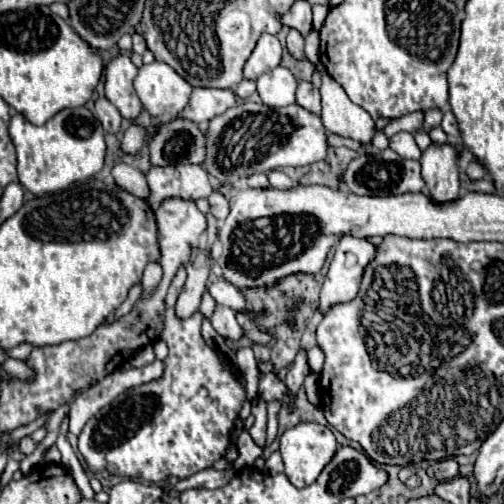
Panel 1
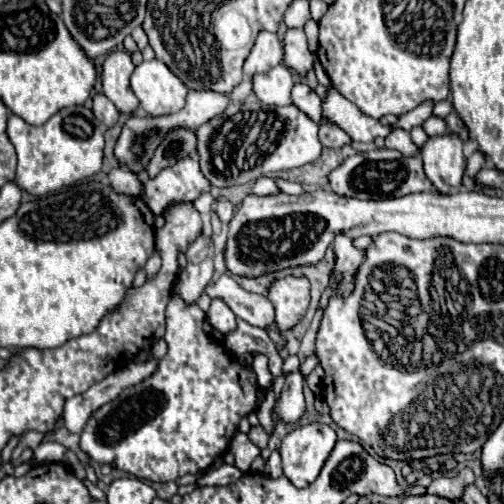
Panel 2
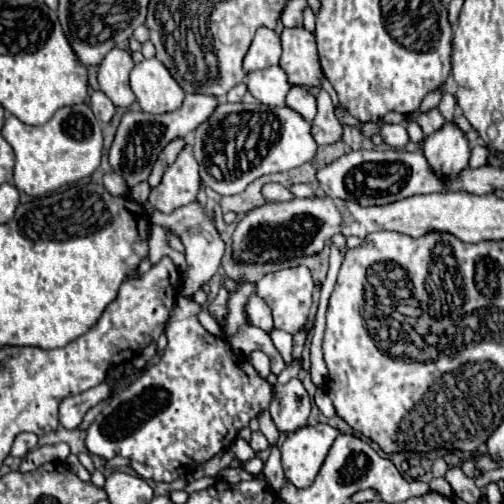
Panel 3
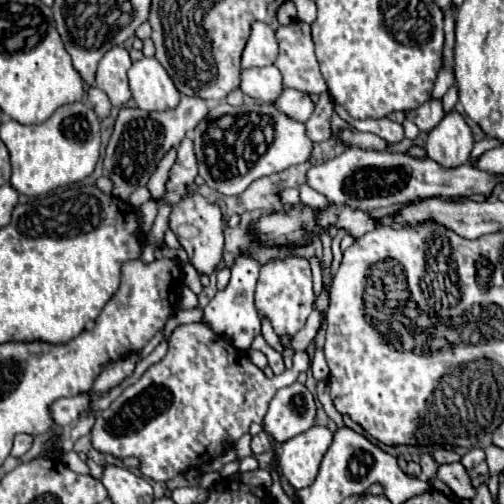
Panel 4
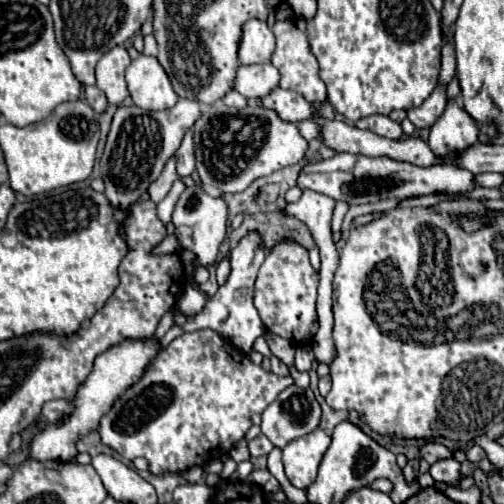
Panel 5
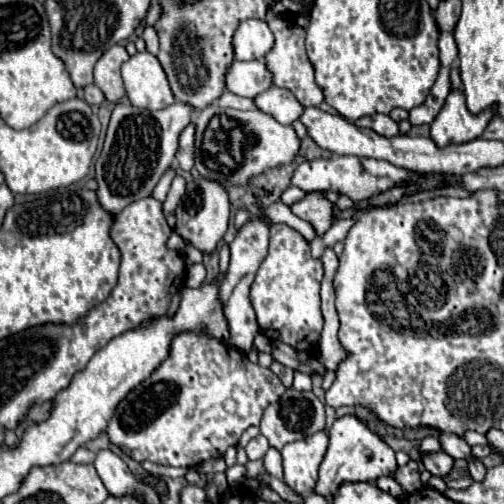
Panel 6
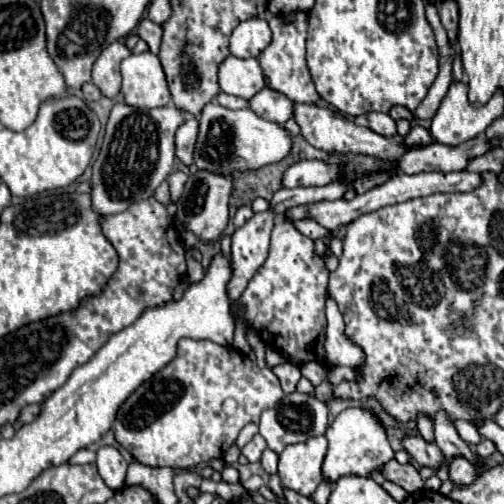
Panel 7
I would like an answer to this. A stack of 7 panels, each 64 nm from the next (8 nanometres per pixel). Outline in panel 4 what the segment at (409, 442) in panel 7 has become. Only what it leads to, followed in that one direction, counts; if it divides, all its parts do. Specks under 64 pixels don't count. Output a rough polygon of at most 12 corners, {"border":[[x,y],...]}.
{"border":[[460,462],[442,464],[436,478],[458,498],[472,500],[476,488]]}

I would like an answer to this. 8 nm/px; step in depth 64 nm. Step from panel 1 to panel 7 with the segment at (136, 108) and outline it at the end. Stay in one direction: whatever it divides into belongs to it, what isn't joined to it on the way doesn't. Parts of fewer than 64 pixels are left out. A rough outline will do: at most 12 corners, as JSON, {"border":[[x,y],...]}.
{"border":[[114,42],[94,62],[92,82],[106,98],[122,86],[120,62],[130,56]]}

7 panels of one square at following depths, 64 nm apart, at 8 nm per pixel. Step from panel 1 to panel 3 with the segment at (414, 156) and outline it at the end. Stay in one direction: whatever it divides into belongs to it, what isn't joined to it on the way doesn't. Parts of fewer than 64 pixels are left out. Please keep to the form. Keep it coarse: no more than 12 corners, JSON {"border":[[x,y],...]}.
{"border":[[382,124],[382,138],[392,148],[410,142],[406,126]]}

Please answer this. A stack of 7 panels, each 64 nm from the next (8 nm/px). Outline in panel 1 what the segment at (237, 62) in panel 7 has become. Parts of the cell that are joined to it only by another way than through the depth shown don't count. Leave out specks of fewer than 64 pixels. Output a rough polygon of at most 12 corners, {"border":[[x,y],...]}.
{"border":[[276,66],[258,78],[266,106],[296,102],[298,82],[288,68]]}

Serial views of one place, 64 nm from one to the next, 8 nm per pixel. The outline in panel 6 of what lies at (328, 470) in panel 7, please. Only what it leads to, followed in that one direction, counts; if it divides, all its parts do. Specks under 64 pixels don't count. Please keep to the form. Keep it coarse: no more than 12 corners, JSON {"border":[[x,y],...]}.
{"border":[[356,416],[330,428],[314,492],[394,476],[394,450]]}

